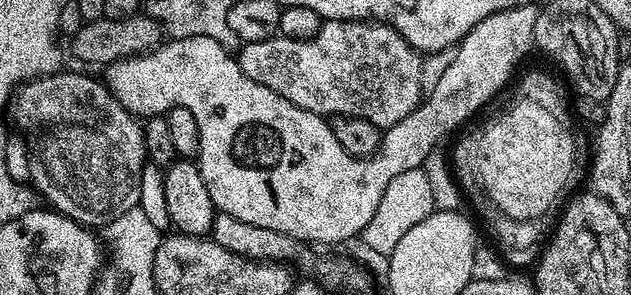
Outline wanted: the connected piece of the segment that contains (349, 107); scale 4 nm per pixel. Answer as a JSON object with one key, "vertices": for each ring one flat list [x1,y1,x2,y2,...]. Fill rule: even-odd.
{"vertices":[[349,20,324,21,311,38,293,40,276,36,269,40,245,42,237,51,237,65,251,82,262,89,272,90,276,98,284,98,297,108,305,108,316,116,364,118,369,124,386,128,405,120,424,97,420,73,423,58,403,39,393,26,386,22,350,22]]}

